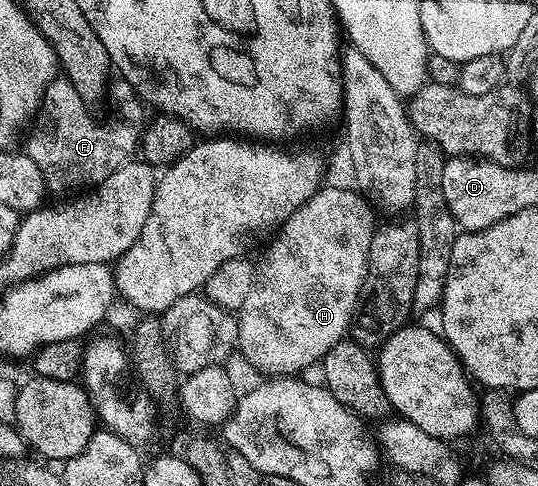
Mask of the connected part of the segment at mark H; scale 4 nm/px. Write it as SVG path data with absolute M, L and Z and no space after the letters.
M322 186L317 191L315 196L312 196L307 203L301 205L289 216L281 228L277 231L276 235L272 238L271 244L266 253L265 261L260 264L257 273L257 282L252 291L249 293L246 300L243 302L242 307L237 312L238 325L240 327L240 335L238 337L238 350L242 352L248 363L261 374L267 377L284 376L293 377L297 373L313 363L318 364L324 360L327 351L335 345L335 343L344 340L350 329L352 328L354 319L360 308L361 295L364 292L366 271L369 266L369 257L371 249L371 239L377 230L377 222L375 223L376 212L372 204L360 194L358 190L345 189L343 187L328 187Z

